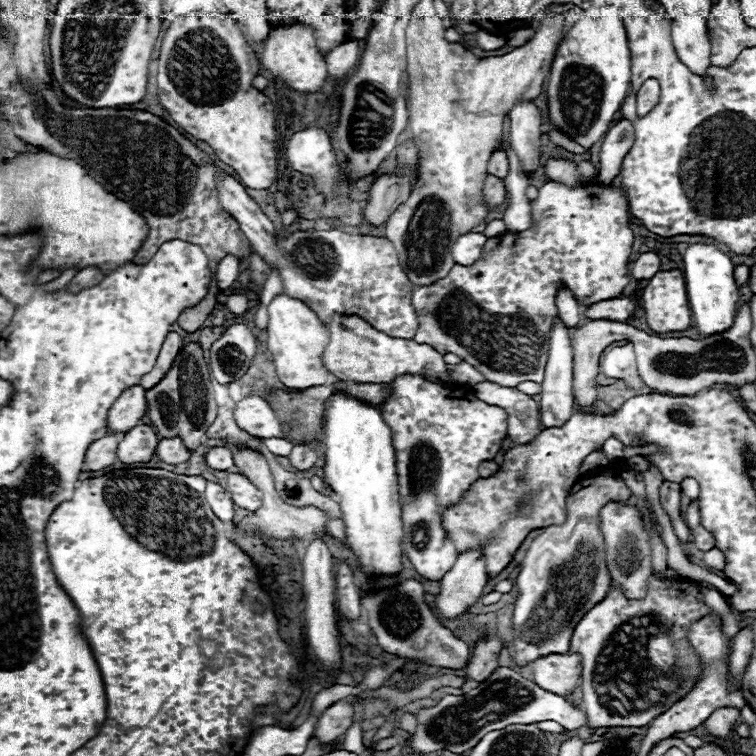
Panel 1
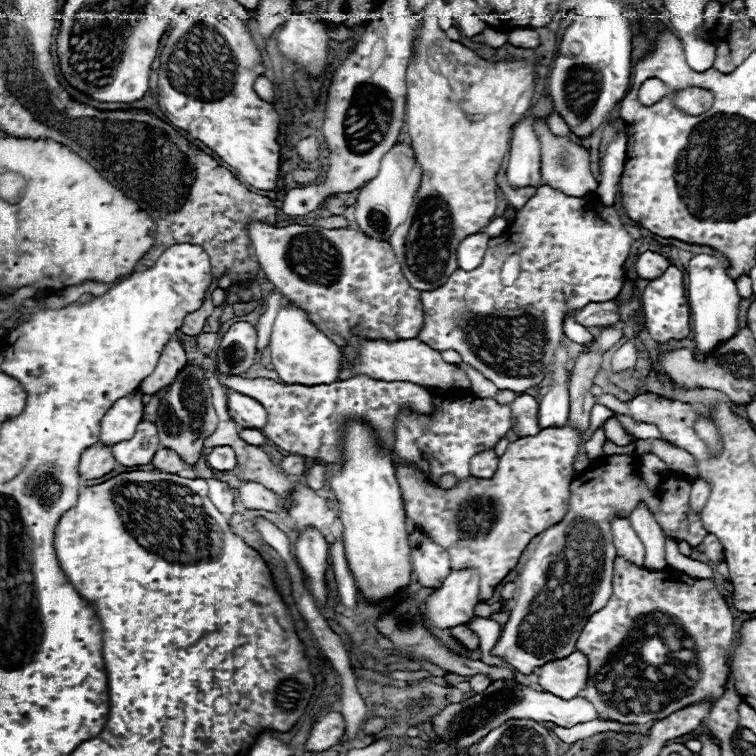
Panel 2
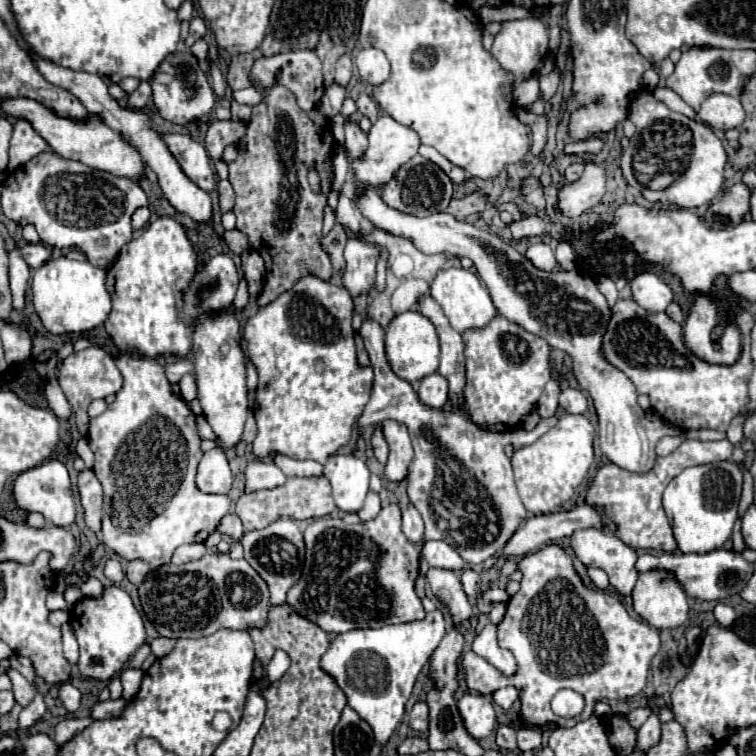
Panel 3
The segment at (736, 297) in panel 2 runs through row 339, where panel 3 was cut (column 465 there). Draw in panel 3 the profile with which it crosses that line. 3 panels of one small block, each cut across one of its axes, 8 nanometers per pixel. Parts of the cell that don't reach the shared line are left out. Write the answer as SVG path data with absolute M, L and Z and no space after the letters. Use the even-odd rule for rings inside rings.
M464 694L456 702L456 708L460 712L466 732L472 738L480 740L480 738L486 738L494 732L496 712L494 712L490 698L482 696L482 694Z

